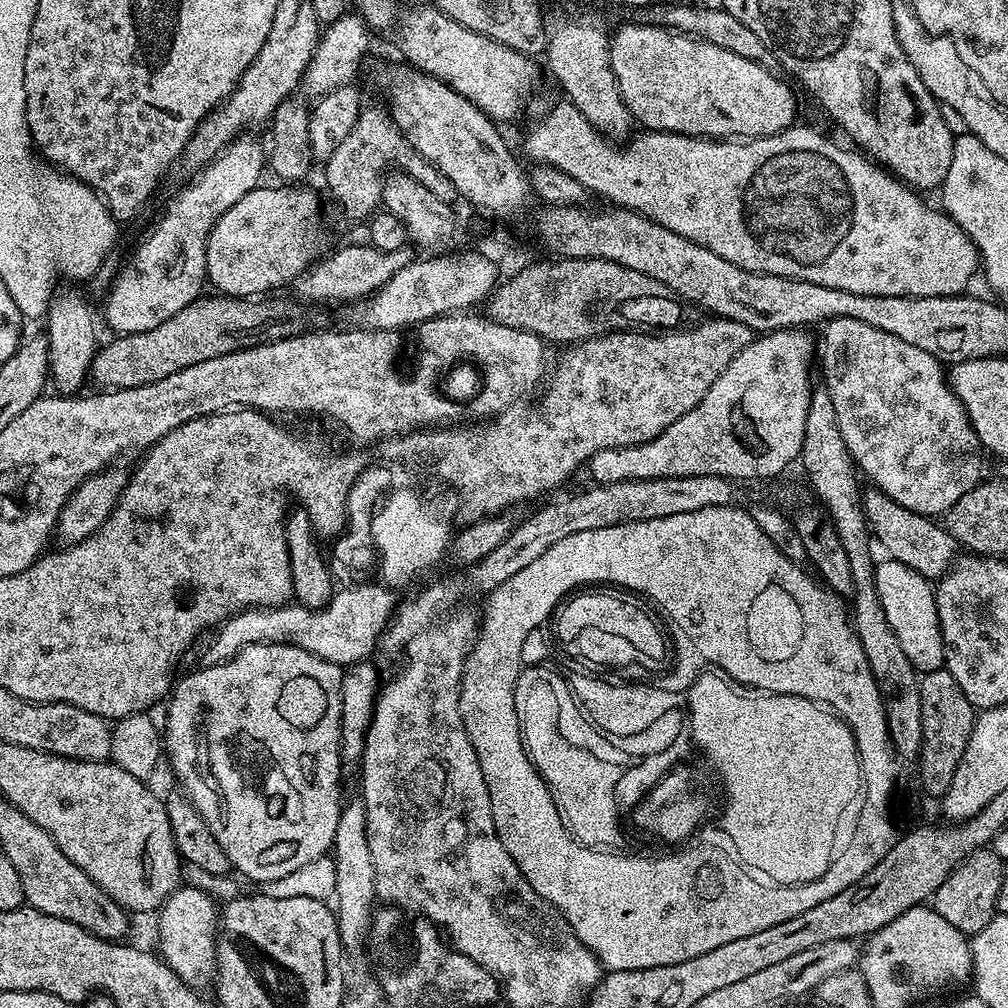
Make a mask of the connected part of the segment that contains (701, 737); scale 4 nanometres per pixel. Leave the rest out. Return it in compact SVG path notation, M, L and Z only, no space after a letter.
M706 670L694 682L694 723L696 740L700 750L708 751L708 756L720 764L720 772L724 772L724 780L728 780L728 832L732 832L736 844L740 844L740 852L744 852L744 860L756 864L756 868L764 868L768 876L776 876L776 880L808 880L822 878L838 851L836 835L840 832L840 819L848 807L859 805L864 798L864 775L860 769L860 748L854 740L849 724L831 708L817 703L810 698L784 694L776 699L767 699L762 695L753 695L751 691L740 692L739 683L731 684L729 677L719 670Z

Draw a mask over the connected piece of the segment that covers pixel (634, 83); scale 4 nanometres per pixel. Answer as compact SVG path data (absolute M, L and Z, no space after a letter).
M631 22L624 24L610 36L612 69L618 90L637 125L653 132L677 132L683 136L705 138L755 138L772 136L793 127L796 120L796 96L784 80L776 77L771 68L763 68L750 58L741 58L722 46L671 32L653 24Z

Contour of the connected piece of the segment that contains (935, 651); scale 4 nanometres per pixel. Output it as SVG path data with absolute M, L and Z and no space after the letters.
M891 558L875 565L878 598L886 610L886 619L898 638L903 649L917 673L933 672L944 667L944 639L942 626L938 622L938 606L933 581L926 579L918 570L902 566L902 562Z

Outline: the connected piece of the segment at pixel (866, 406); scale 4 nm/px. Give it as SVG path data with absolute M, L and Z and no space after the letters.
M854 318L831 320L825 325L824 330L824 378L826 380L824 387L830 394L836 418L838 418L838 427L840 427L842 438L844 438L855 467L862 474L864 472L875 487L887 494L892 501L898 502L900 506L906 506L911 512L920 513L929 518L943 515L952 508L953 504L958 502L959 498L968 494L974 486L981 483L984 476L982 474L984 449L972 428L968 413L962 406L960 399L952 392L943 363L924 350L912 346L910 342L905 342L902 338L895 337L894 334L887 334L884 330L877 330L874 326L867 325L866 322L855 321Z

